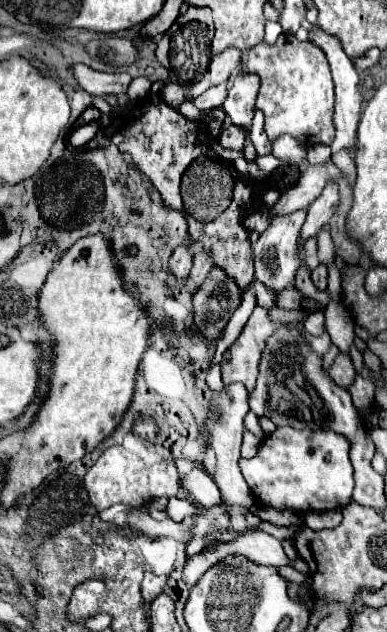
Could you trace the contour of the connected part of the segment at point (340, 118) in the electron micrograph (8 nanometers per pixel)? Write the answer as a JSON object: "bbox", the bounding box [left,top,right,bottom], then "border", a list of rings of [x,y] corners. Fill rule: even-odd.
{"bbox":[304,23,362,153],"border":[[[304,23],[304,29],[310,35],[310,41],[316,43],[318,47],[322,47],[322,51],[328,55],[330,61],[330,69],[332,69],[332,77],[334,77],[334,85],[336,85],[336,111],[334,111],[334,123],[336,123],[336,137],[332,141],[332,153],[338,153],[342,149],[354,149],[356,143],[356,127],[360,121],[360,109],[362,109],[362,95],[360,95],[360,75],[354,69],[354,63],[350,61],[350,57],[340,49],[340,41],[336,41],[336,37],[326,37],[316,25],[312,23]]]}

